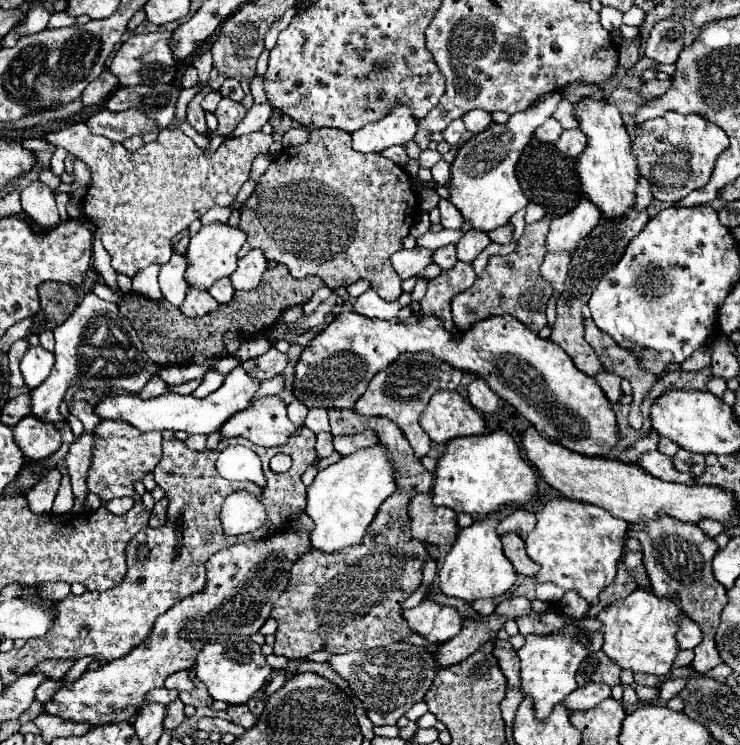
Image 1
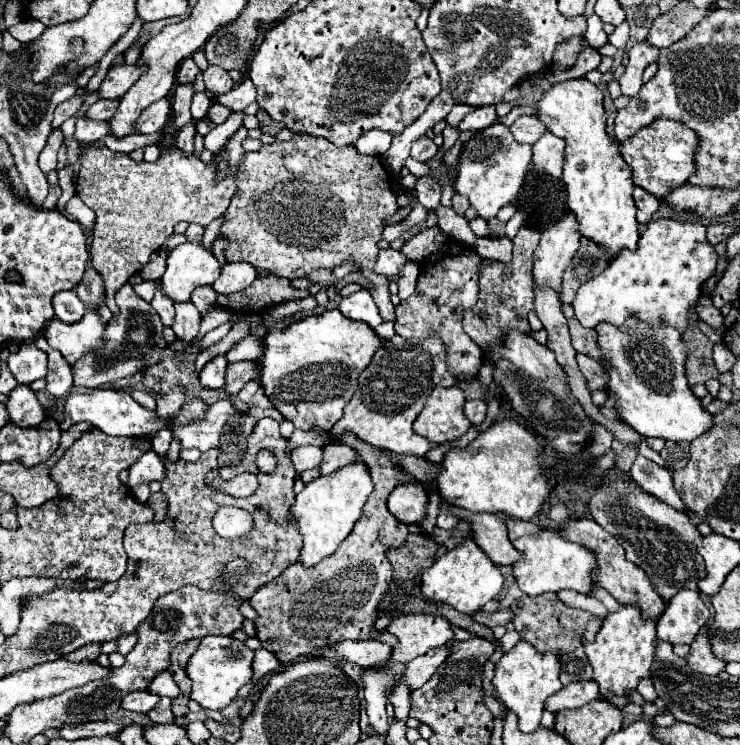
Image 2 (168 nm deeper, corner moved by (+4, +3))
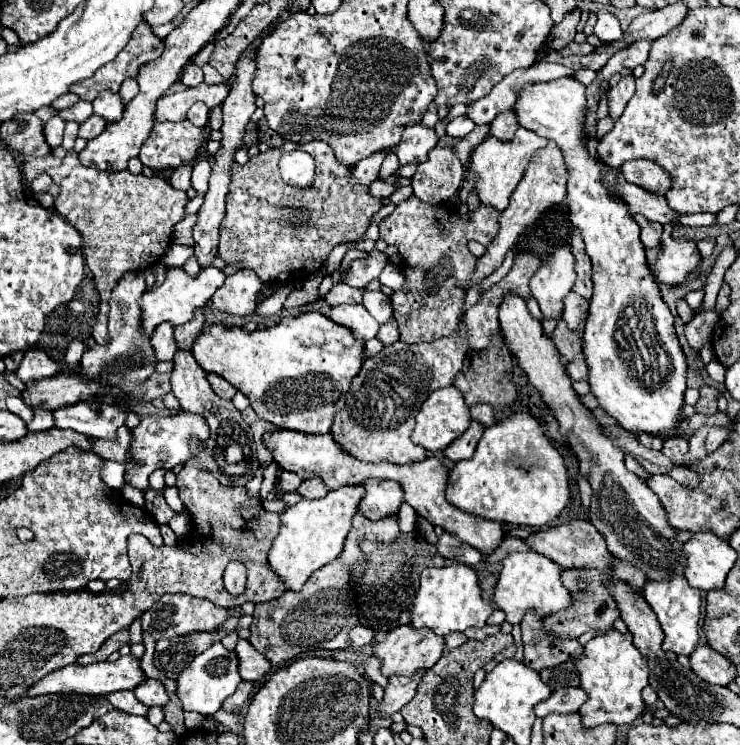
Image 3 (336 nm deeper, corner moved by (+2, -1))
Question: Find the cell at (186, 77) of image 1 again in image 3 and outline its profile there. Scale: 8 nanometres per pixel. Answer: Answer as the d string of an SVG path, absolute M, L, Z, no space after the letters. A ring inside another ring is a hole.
M188 63L188 65L184 67L184 71L182 71L180 81L182 81L186 87L196 87L196 85L200 85L200 83L204 81L202 69L200 69L198 65L194 65L194 63Z

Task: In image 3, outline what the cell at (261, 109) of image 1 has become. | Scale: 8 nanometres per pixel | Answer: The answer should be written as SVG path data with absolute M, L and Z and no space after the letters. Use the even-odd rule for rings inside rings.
M200 157L198 161L194 161L192 171L192 187L196 189L196 193L204 195L208 191L208 179L210 179L210 159Z

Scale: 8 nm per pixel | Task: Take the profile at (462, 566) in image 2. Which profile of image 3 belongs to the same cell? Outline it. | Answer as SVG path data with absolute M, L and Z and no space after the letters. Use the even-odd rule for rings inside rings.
M452 563L440 569L424 569L420 573L420 587L412 607L410 625L416 629L430 627L436 635L448 635L450 631L484 627L492 611L494 607L482 599L478 571L468 563Z

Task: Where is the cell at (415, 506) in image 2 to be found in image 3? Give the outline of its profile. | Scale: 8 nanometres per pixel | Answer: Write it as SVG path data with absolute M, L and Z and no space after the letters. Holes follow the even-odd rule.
M368 479L364 487L366 495L362 497L358 507L368 519L384 519L388 515L398 515L400 505L404 501L404 493L398 483Z

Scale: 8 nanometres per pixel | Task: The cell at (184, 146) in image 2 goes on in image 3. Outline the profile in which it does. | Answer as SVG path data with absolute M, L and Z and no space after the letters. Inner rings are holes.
M182 163L180 167L174 169L170 181L172 181L174 187L186 191L186 189L190 189L190 177L192 177L192 165L190 163Z

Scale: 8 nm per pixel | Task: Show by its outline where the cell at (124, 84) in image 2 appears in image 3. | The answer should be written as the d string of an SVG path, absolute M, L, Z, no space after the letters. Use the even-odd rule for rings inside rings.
M102 91L94 99L94 113L96 115L102 115L106 121L118 121L120 115L124 113L124 103L122 103L120 93Z

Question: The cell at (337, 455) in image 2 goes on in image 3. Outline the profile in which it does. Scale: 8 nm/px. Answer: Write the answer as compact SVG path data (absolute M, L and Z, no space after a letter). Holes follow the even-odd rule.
M308 479L302 481L302 487L298 489L306 499L320 499L328 493L328 487L324 487L322 479Z

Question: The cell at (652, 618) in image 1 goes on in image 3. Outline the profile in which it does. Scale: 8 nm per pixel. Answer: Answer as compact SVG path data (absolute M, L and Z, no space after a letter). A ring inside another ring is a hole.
M608 629L608 633L594 637L584 645L584 653L576 661L576 667L580 671L580 687L588 693L588 701L580 707L584 727L596 727L602 723L628 725L642 715L644 701L640 691L648 685L650 669L644 655L634 647L632 633Z

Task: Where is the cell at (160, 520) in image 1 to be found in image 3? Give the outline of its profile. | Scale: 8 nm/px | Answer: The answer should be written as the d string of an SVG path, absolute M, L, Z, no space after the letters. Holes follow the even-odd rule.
M146 489L144 497L146 497L146 507L144 507L144 509L154 517L154 521L156 521L158 525L168 525L170 519L172 519L176 513L168 507L162 491Z

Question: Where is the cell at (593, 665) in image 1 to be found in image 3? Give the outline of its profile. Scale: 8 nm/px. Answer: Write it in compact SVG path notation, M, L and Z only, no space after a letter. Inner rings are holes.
M566 661L562 665L544 669L544 671L540 671L540 677L552 691L556 691L560 687L568 687L568 685L570 687L578 687L580 685L580 673L576 671L576 663L574 661Z

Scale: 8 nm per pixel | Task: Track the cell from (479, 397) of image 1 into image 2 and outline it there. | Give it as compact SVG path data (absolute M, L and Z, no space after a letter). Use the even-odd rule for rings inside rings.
M478 399L468 401L468 403L464 405L464 415L466 415L468 421L472 423L472 427L482 425L482 421L484 421L484 417L486 417L486 403L484 403L484 401L478 401Z

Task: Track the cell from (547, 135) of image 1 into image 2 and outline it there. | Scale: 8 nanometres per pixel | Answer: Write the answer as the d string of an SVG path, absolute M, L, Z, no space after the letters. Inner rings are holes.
M522 115L510 125L510 131L516 141L532 145L542 137L546 127L542 127L542 123L538 123L538 119L534 119L534 115Z

